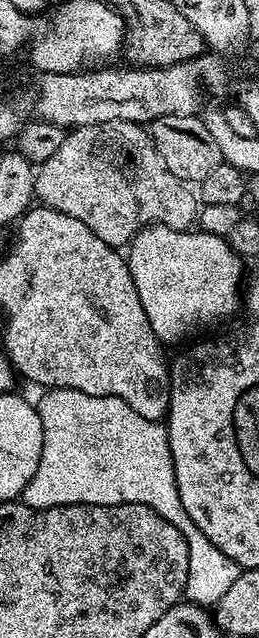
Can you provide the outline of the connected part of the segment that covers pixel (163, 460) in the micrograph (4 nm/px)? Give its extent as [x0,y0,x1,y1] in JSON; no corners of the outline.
[22,389,242,607]

